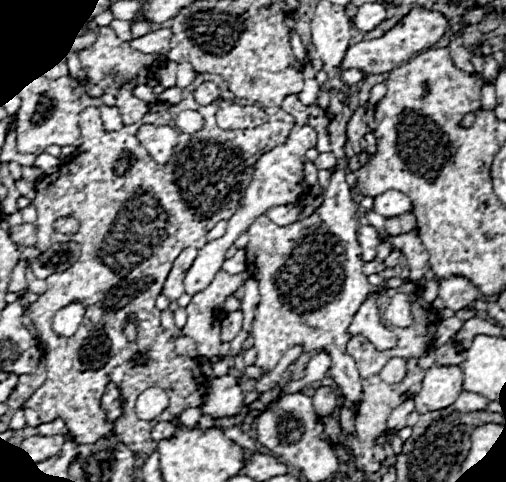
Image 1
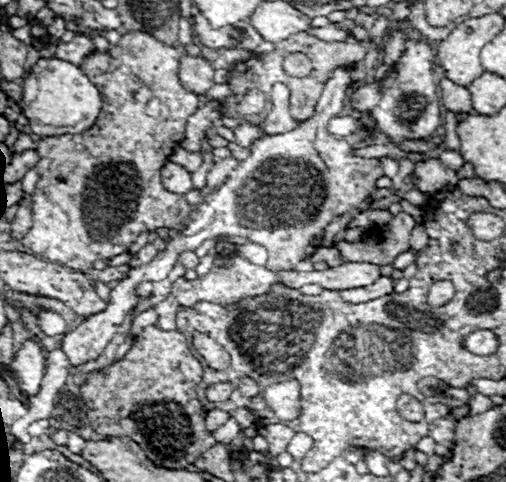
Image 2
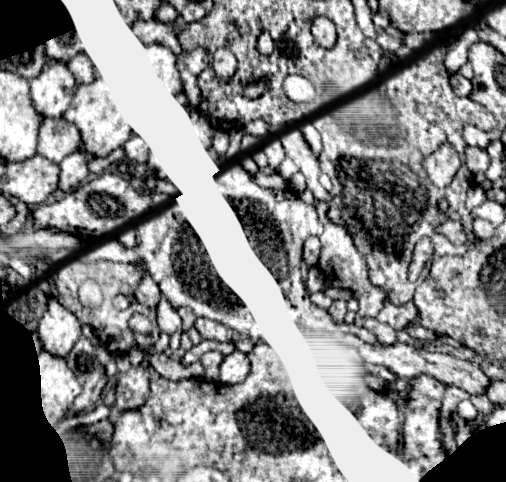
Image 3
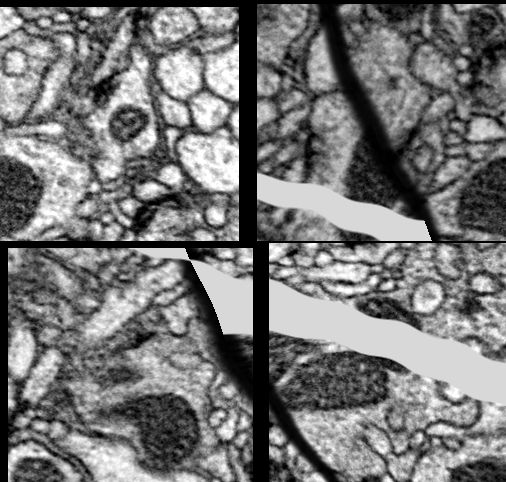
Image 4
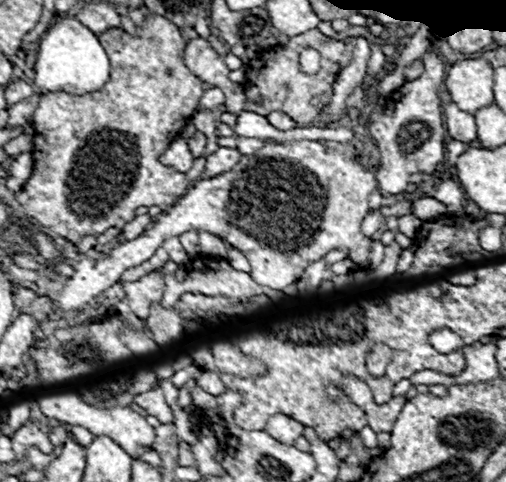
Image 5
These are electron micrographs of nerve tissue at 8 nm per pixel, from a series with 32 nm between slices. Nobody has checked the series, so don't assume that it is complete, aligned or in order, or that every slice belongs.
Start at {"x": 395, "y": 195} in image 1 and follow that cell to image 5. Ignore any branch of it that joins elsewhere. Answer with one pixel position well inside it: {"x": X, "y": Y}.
{"x": 179, "y": 155}

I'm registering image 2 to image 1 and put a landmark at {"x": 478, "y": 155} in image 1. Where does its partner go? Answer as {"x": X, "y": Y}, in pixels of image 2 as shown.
{"x": 81, "y": 148}

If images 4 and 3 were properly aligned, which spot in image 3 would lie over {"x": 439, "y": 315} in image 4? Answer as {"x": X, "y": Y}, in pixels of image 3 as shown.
{"x": 308, "y": 71}

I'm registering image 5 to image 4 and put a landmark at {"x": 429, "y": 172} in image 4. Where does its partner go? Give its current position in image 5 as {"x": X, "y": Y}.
{"x": 201, "y": 158}

